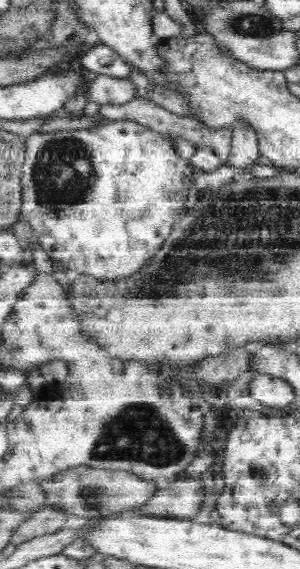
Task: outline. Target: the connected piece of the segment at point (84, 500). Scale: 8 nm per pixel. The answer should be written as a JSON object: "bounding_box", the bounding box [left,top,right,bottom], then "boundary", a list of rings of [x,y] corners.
{"bounding_box":[41,464,163,519],"boundary":[[[82,464],[60,472],[50,481],[41,483],[41,486],[49,495],[50,505],[60,507],[66,513],[92,519],[117,515],[122,511],[140,507],[156,493],[162,483],[163,481],[156,479],[140,477],[126,469],[102,469]]]}

